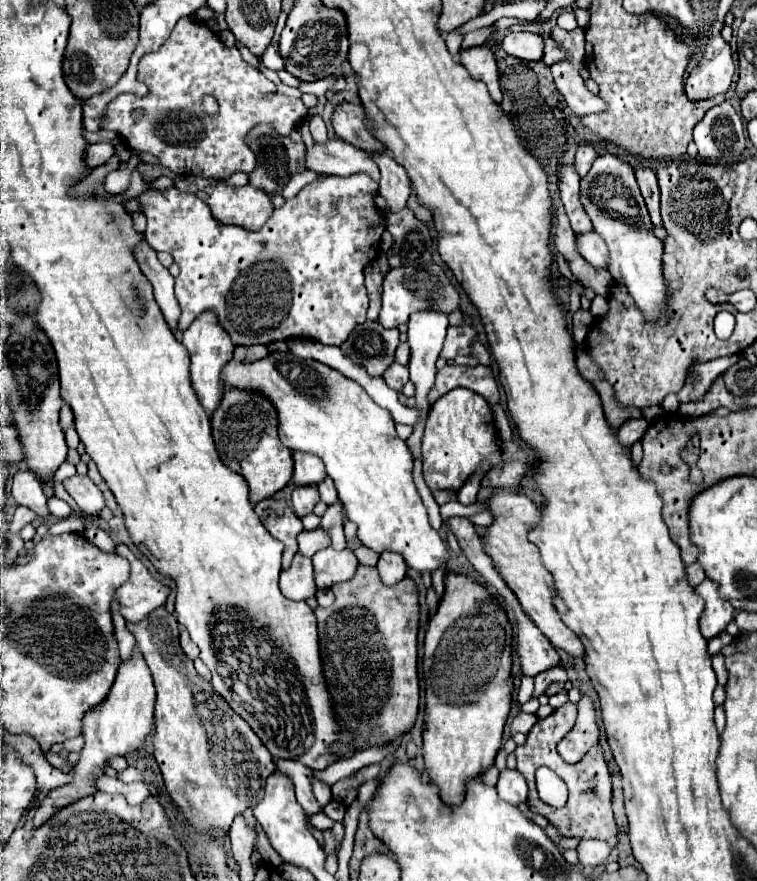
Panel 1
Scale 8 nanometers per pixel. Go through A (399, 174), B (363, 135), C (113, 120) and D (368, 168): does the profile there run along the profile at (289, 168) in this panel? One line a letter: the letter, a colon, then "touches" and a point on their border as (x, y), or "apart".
A: apart
B: apart
C: touches (252, 149)
D: touches (304, 160)

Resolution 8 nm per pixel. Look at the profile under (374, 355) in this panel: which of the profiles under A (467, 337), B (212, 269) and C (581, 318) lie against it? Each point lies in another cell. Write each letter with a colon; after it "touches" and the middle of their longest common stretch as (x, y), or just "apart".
A: apart
B: touches (351, 331)
C: apart

